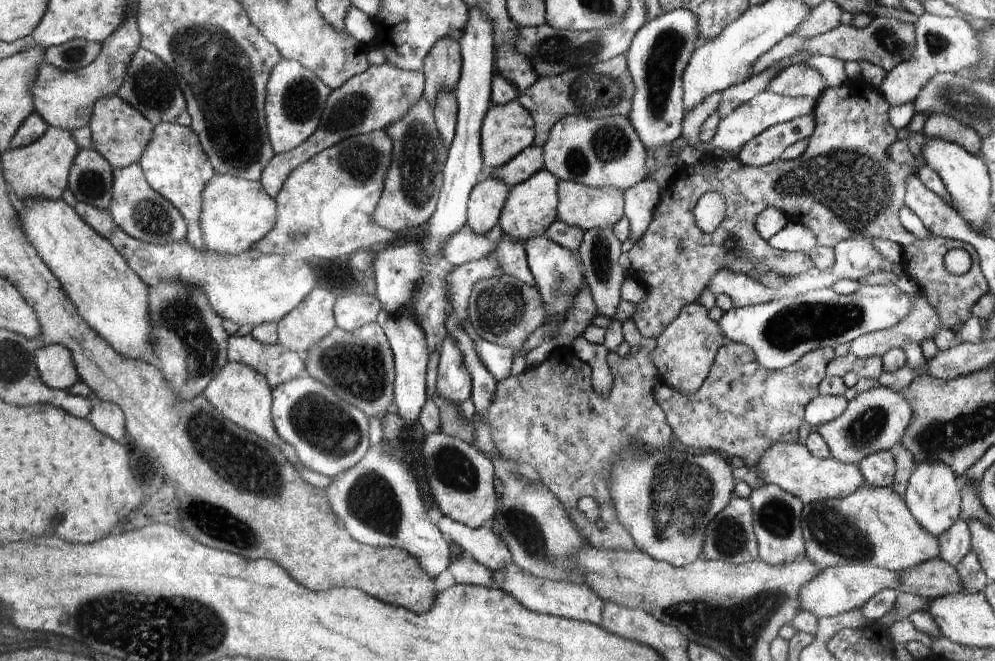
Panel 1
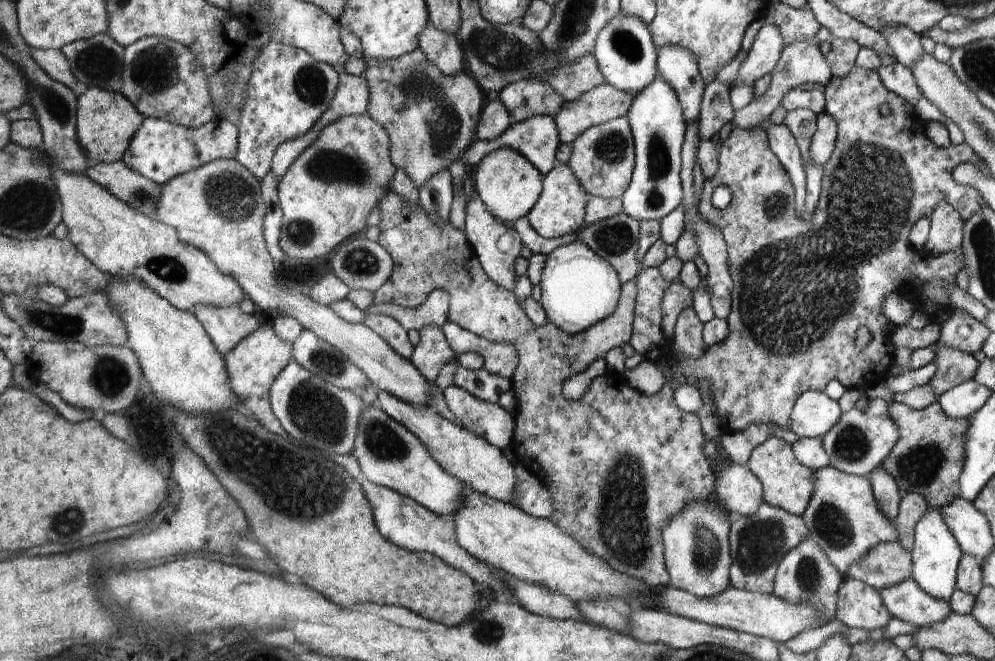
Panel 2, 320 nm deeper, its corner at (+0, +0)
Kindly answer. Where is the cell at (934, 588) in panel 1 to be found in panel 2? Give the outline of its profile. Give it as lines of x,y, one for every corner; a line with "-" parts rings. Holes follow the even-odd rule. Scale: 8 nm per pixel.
898,541
873,546
858,562
848,567
846,576
880,590
900,584
912,574
912,555

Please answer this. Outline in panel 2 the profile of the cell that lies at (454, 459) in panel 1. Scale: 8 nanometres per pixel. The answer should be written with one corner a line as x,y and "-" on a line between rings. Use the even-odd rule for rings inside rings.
378,404
363,405
353,457
362,468
362,477
400,494
408,495
440,517
450,517
463,499
466,486
439,465
423,442
386,414

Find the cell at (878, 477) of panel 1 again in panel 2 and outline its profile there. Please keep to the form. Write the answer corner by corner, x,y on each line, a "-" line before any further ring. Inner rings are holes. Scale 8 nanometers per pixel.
883,468
874,470
870,482
878,508
891,523
895,524
903,492
899,490
896,481

